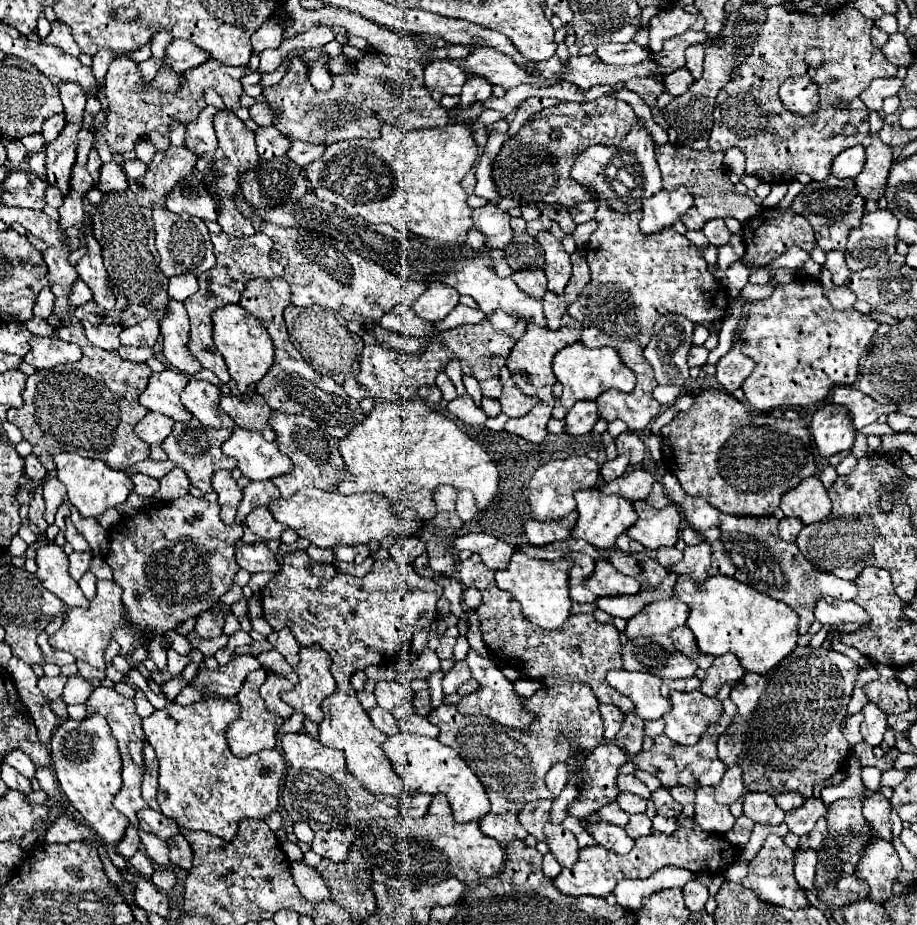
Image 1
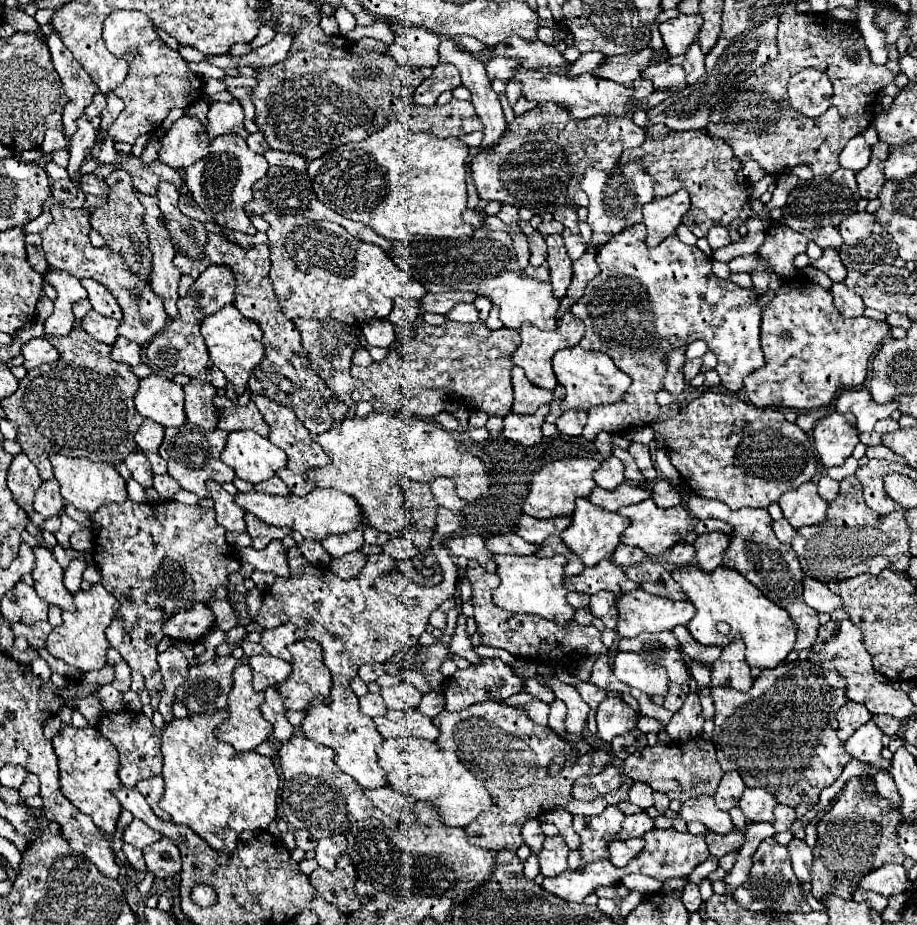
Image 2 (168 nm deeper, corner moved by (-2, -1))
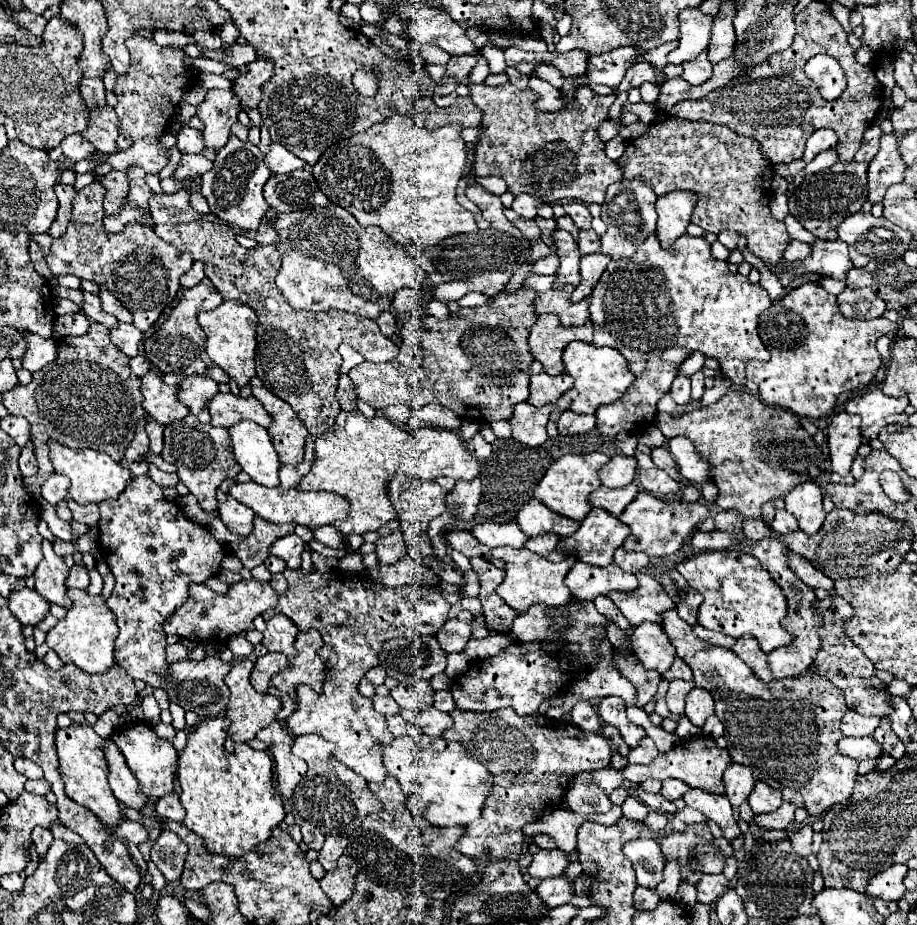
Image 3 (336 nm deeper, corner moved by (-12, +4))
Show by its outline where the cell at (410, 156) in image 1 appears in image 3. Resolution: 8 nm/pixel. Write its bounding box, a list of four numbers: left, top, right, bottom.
[312,114,478,244]

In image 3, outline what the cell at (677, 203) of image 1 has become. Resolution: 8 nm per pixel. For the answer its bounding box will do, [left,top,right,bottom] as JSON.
[656,190,698,250]

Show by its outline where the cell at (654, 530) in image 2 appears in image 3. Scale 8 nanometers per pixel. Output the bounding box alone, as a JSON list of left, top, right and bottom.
[620,492,708,556]

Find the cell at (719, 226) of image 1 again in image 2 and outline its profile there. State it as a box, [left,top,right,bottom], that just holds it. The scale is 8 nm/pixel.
[708,227,730,249]

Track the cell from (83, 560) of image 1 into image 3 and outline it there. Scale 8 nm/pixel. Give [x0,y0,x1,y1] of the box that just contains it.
[66,566,88,590]

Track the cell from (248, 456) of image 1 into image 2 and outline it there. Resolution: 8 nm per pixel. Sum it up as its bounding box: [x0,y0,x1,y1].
[220,431,286,485]

